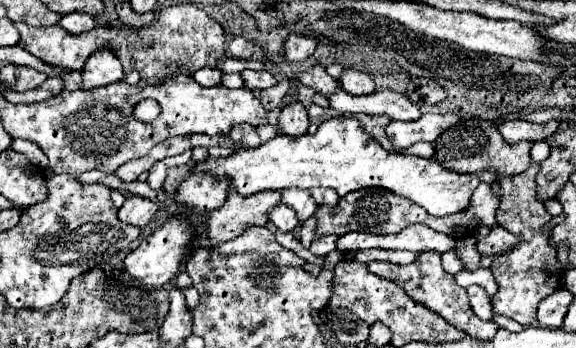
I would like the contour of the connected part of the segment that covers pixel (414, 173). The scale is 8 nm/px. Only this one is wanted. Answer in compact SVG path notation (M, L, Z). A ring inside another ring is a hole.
M336 116L318 126L314 136L276 136L256 150L236 150L226 158L208 158L190 170L190 174L210 174L214 178L228 178L230 188L242 196L250 196L262 190L284 188L334 188L340 196L360 188L386 188L394 194L410 198L420 204L432 216L448 216L468 208L470 196L480 182L492 184L498 180L494 172L456 174L442 168L434 158L418 158L396 152L386 152L368 134L360 130L356 118Z

